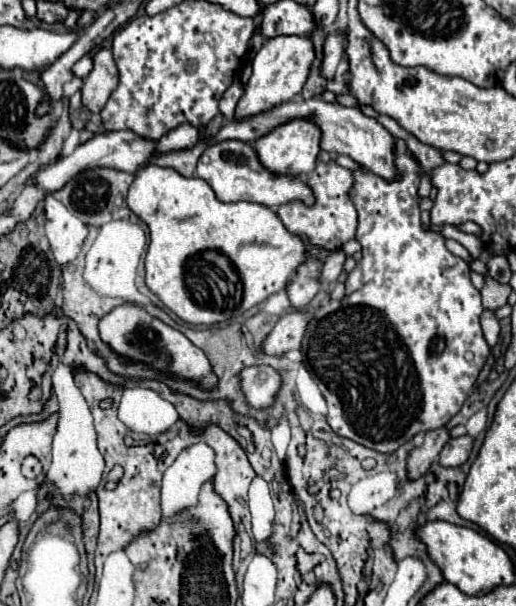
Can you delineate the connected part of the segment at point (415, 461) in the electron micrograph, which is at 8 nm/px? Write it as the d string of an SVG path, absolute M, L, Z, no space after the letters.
M444 427L428 431L424 443L420 447L414 447L408 455L408 479L418 479L426 475L430 465L440 455L442 447L448 443L448 439L450 439L450 433Z

